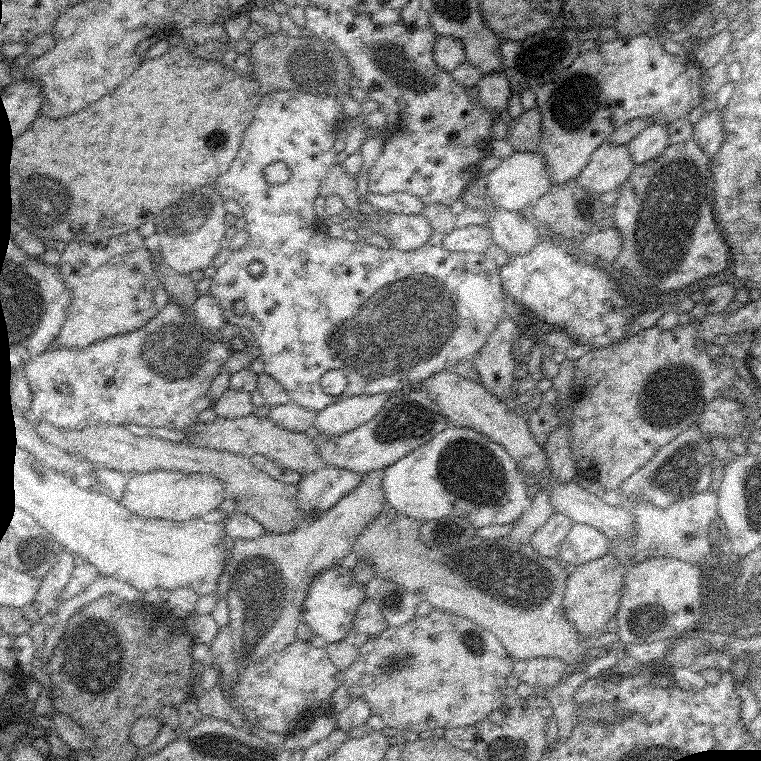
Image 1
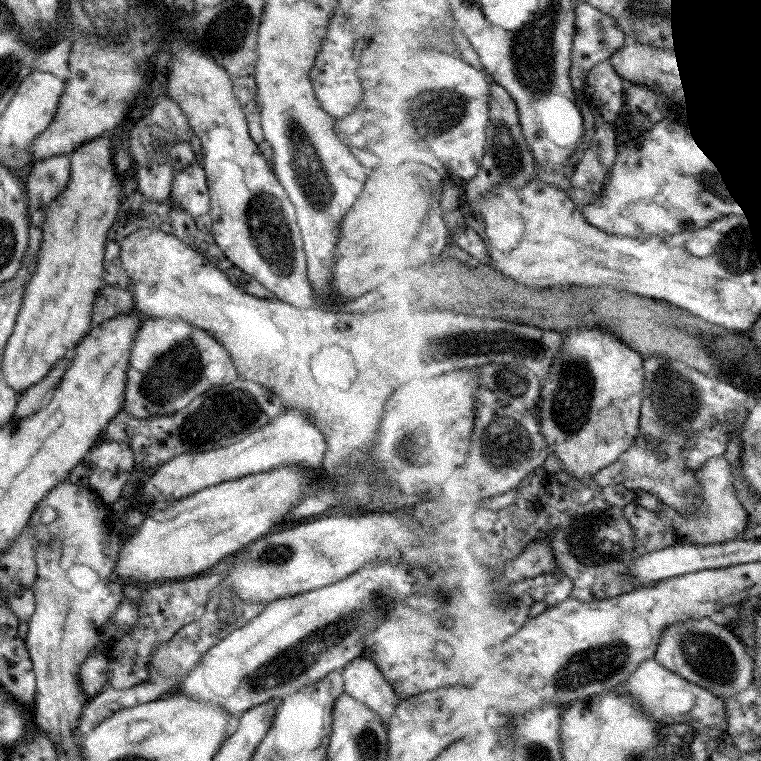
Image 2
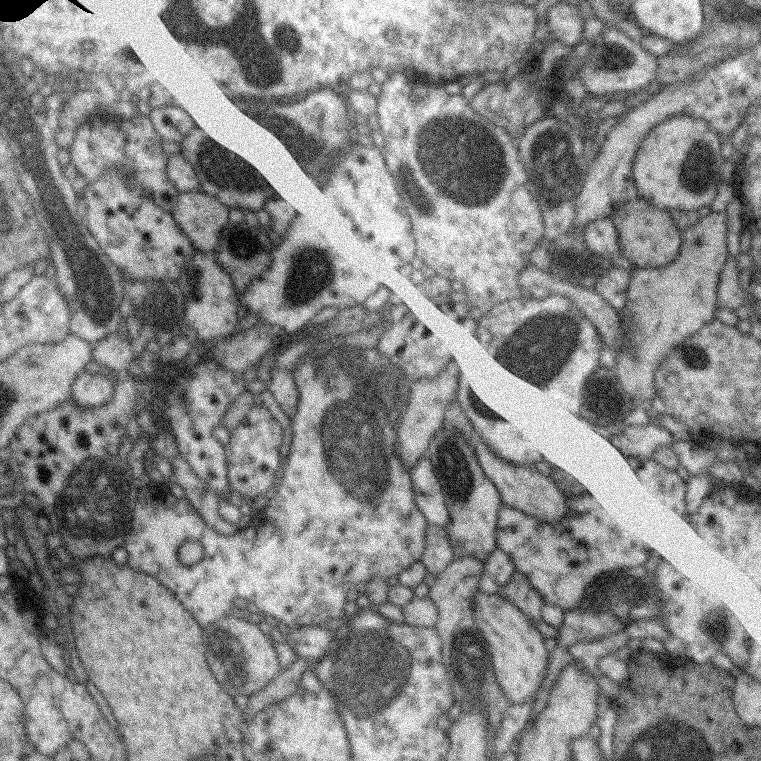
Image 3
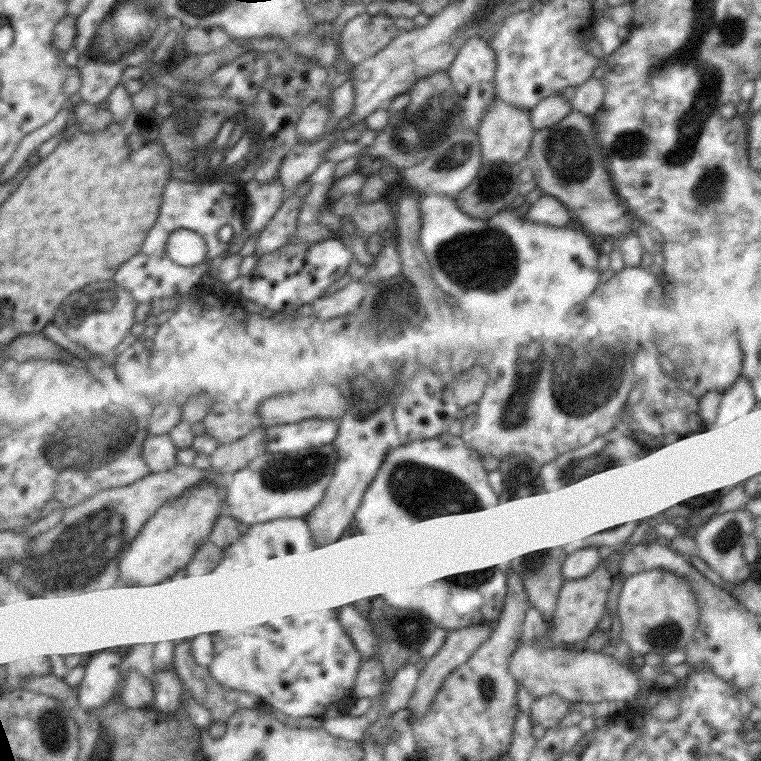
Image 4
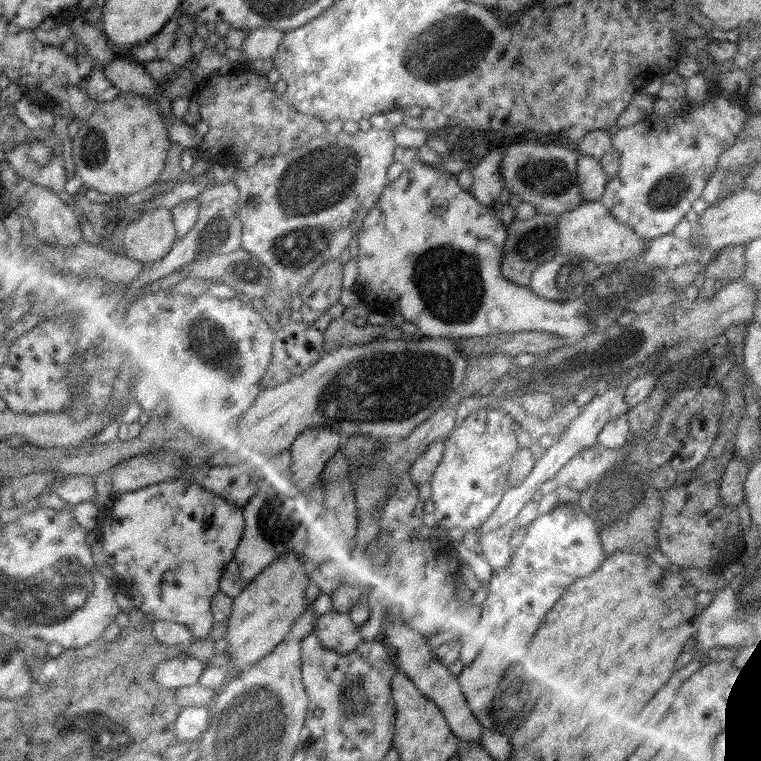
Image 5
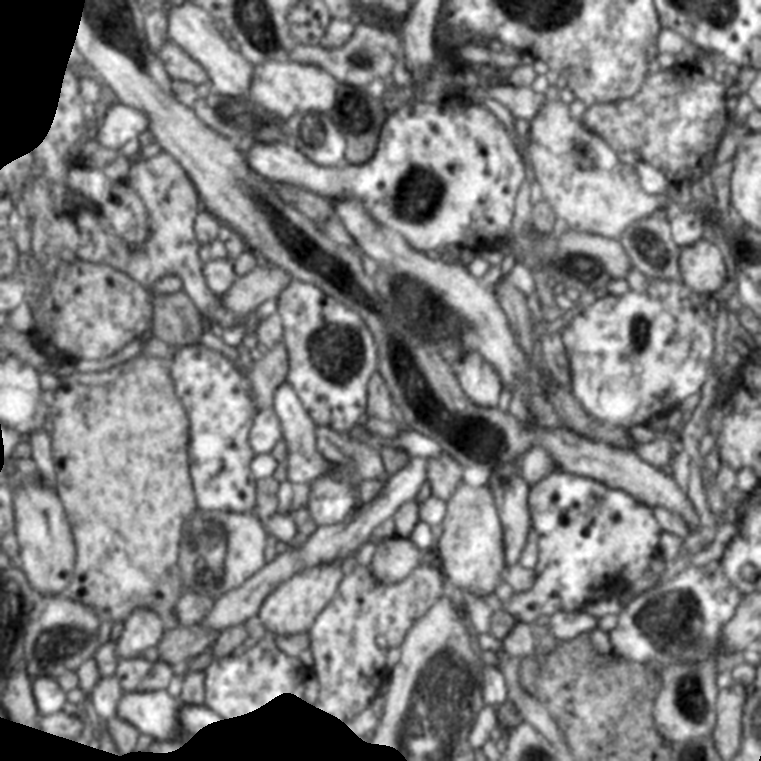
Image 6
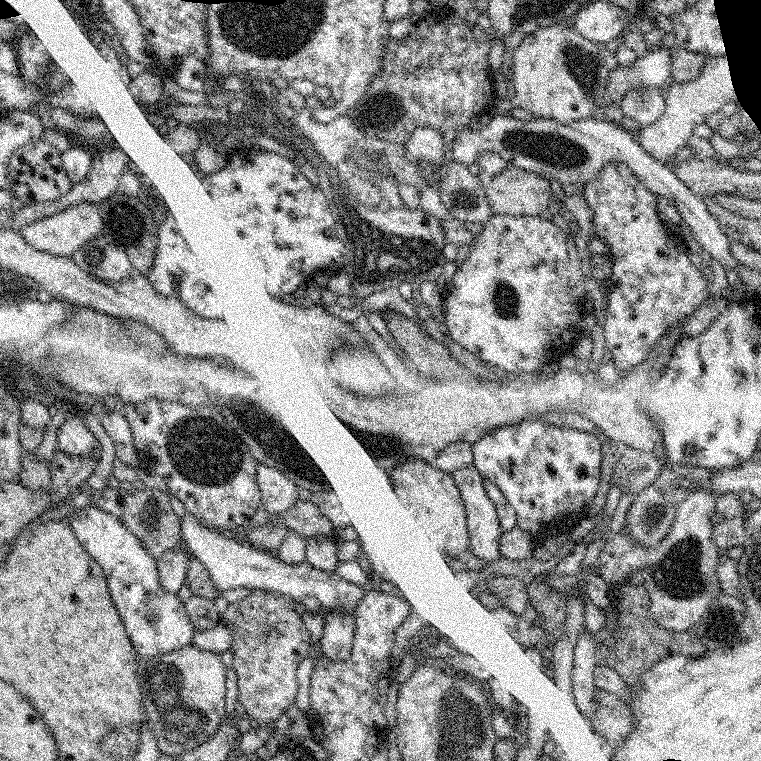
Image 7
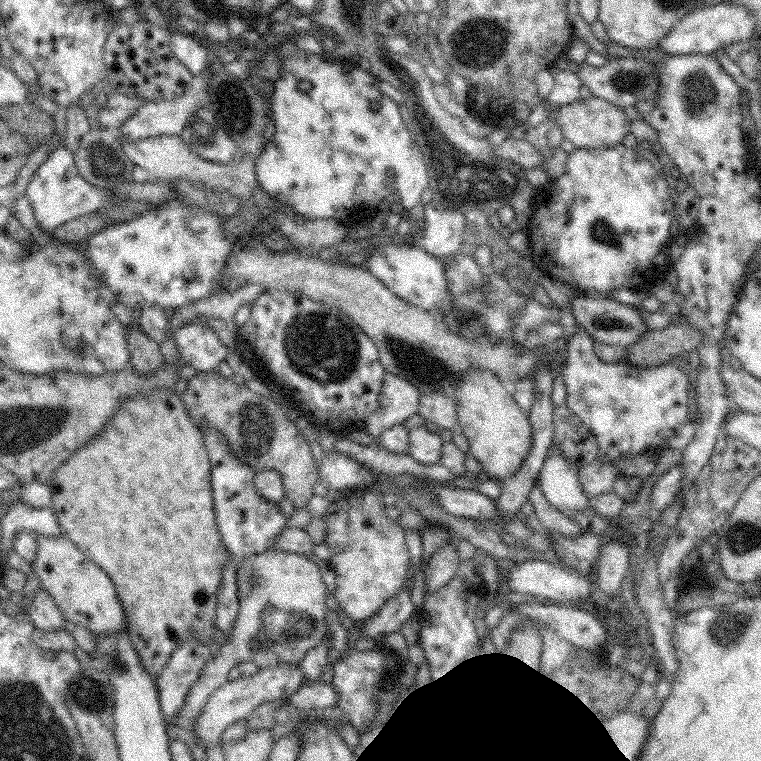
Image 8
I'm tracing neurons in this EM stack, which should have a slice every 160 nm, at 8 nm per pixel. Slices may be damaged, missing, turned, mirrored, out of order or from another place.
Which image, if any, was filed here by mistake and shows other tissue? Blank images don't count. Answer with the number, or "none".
2

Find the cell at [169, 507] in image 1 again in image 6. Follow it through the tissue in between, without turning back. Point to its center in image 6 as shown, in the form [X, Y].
[469, 545]

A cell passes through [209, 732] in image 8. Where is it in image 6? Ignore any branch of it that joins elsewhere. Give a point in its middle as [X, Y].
[342, 540]

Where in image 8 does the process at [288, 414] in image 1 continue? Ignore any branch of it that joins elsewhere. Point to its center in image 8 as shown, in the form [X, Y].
[440, 408]

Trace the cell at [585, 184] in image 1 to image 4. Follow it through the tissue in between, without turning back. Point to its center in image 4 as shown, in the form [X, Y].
[503, 131]

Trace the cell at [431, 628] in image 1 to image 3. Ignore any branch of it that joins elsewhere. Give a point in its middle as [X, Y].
[721, 385]

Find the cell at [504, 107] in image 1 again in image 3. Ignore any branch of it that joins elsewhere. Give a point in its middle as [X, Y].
[113, 352]

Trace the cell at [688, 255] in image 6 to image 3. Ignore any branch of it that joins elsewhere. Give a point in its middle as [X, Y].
[646, 236]

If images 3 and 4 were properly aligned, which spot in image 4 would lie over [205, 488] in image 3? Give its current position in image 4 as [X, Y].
[253, 237]

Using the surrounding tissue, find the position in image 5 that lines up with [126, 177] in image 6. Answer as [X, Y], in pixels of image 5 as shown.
[724, 381]

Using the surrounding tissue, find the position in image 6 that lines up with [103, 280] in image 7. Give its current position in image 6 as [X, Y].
[312, 144]

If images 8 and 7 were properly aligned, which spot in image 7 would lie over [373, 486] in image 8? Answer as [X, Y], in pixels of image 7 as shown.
[266, 585]

